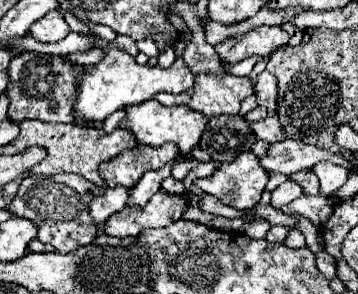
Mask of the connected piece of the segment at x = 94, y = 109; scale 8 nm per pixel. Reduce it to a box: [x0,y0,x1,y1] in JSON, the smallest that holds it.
[74,48,194,126]

